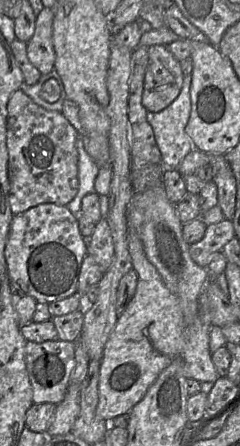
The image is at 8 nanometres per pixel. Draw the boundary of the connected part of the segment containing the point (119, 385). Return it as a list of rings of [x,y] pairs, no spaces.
[[[128,224],[128,247],[133,268],[138,275],[135,295],[127,307],[119,312],[117,322],[105,344],[100,365],[98,417],[108,421],[116,416],[128,414],[146,394],[158,375],[173,361],[182,361],[184,376],[199,382],[215,383],[220,377],[211,359],[209,347],[211,322],[199,310],[194,319],[186,319],[178,298],[167,288],[156,267],[147,259],[143,244],[132,224]]]

